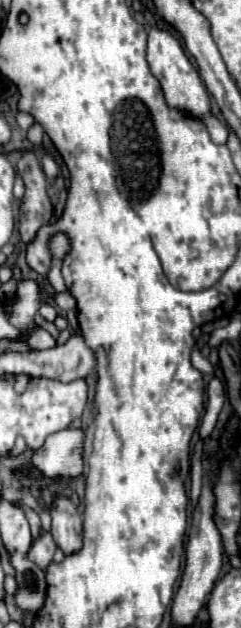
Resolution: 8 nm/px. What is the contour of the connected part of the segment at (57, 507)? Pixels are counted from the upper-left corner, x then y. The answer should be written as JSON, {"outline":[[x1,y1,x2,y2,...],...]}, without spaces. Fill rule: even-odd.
{"outline":[[57,497,53,501,53,509,51,509,51,517,53,517,53,529,51,535,57,543,57,547,65,553,77,553,81,549,81,535,83,535,83,523,81,517,77,513,77,507,73,505,71,499,67,497]]}

